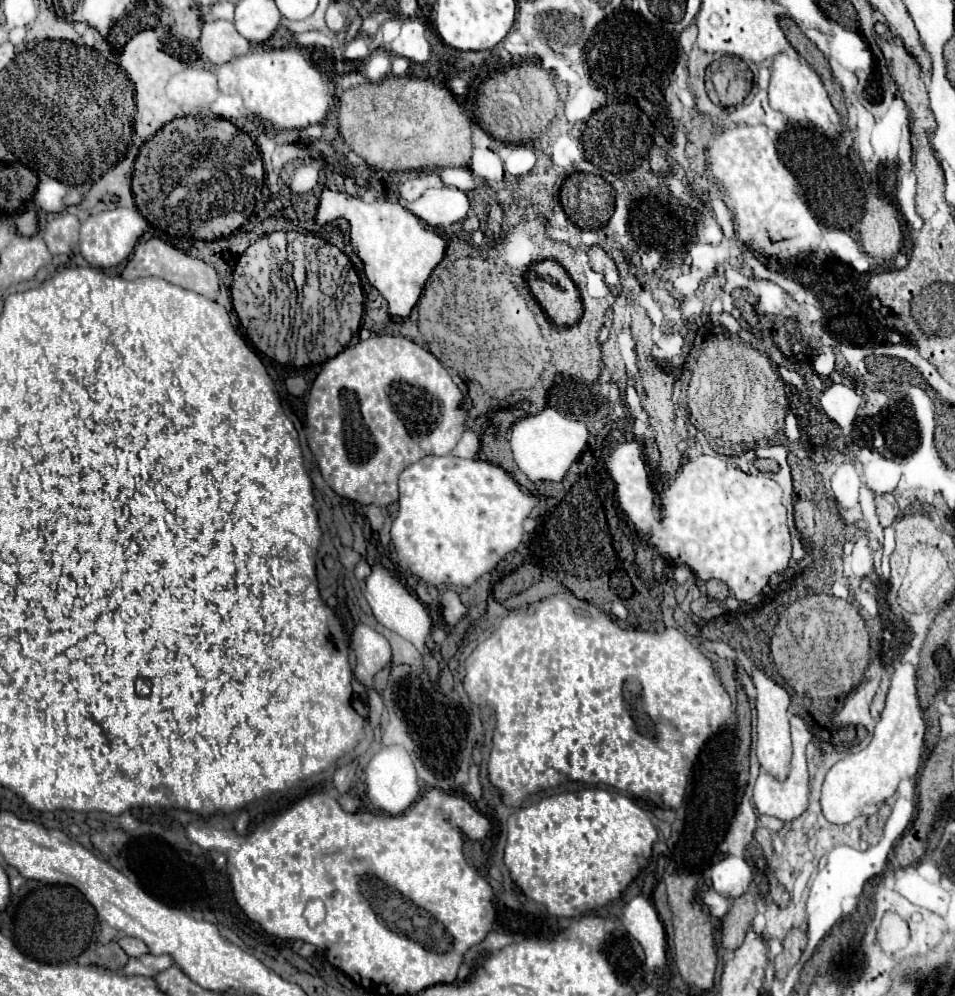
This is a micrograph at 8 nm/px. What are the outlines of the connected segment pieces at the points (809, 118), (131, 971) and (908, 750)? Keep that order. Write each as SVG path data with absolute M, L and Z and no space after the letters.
M778 53L772 67L772 79L768 87L768 99L772 109L784 113L794 123L810 123L826 137L838 137L844 131L842 119L836 113L818 73L810 67L800 65L800 61L788 53Z
M140 955L140 957L130 957L128 963L120 969L120 973L124 975L144 975L144 977L152 977L164 969L168 969L172 965L172 957L170 955Z
M900 665L892 675L886 707L876 723L872 741L860 751L846 755L842 761L830 767L822 783L822 813L834 825L844 825L862 815L860 809L874 807L890 799L902 779L914 777L922 763L926 723L916 697L916 669L912 665Z

